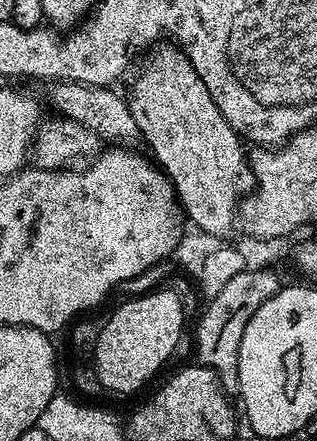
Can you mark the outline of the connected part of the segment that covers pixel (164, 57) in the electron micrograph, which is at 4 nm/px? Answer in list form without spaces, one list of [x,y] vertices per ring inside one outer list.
[[[176,45],[152,47],[145,67],[137,74],[133,87],[127,93],[127,101],[131,116],[135,116],[135,124],[139,128],[143,142],[149,145],[148,153],[152,161],[160,166],[163,173],[173,185],[173,192],[183,211],[205,234],[225,234],[239,214],[239,203],[243,197],[241,190],[241,162],[243,166],[242,139],[227,124],[223,112],[219,112],[219,104],[211,100],[211,92],[207,92],[207,84],[189,62],[188,56]]]

